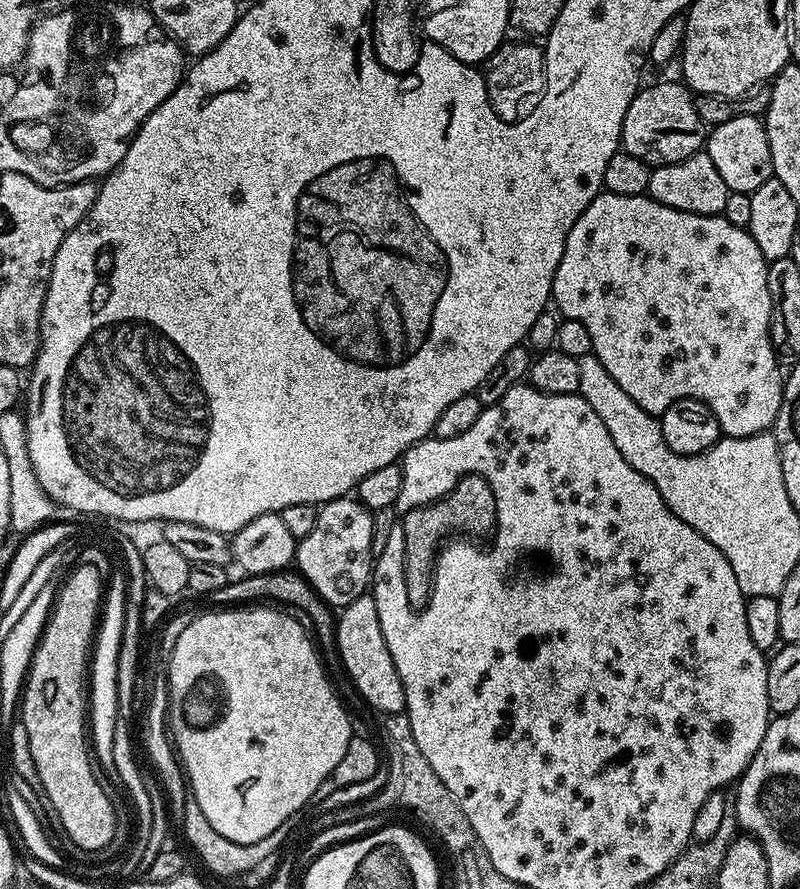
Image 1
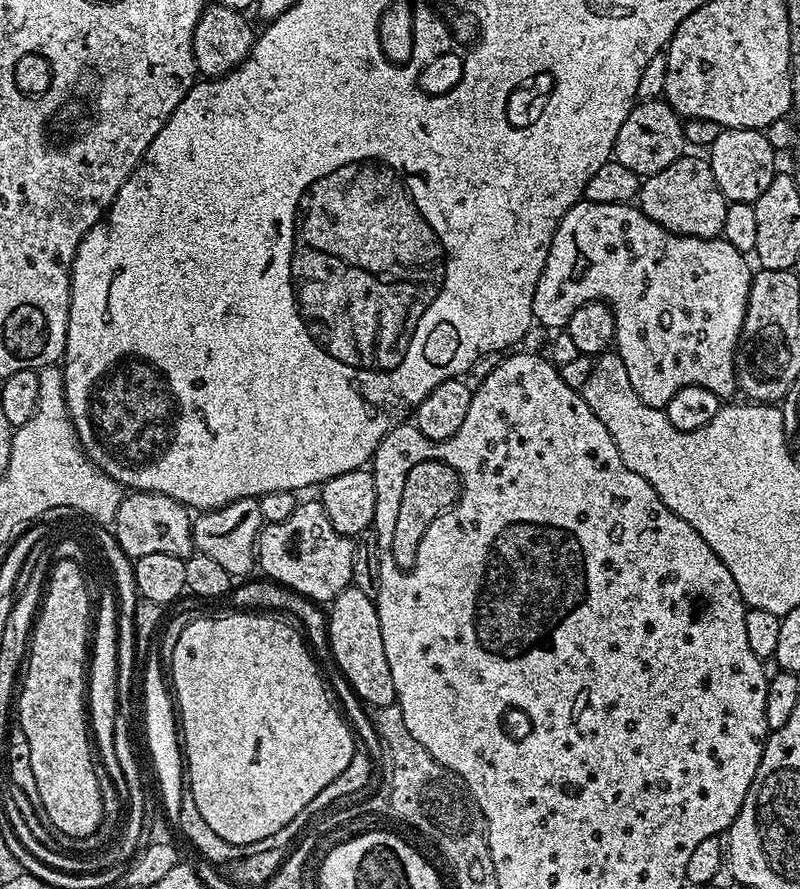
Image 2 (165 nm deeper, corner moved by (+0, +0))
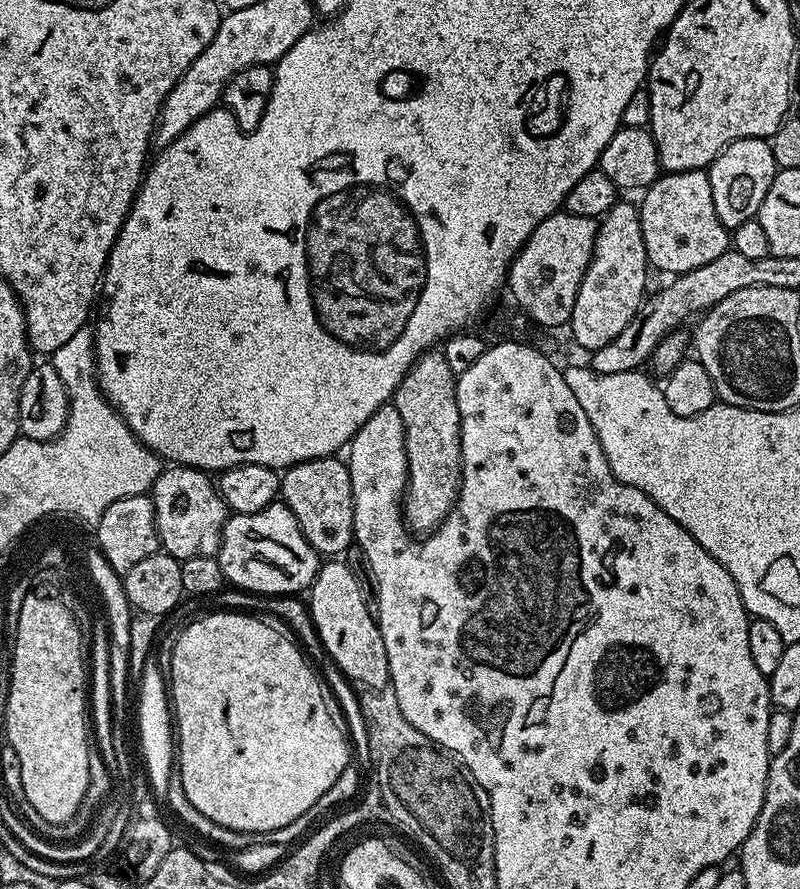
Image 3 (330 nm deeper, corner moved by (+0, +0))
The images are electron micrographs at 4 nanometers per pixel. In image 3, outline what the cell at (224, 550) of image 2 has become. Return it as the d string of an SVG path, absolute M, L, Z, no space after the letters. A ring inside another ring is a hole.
M165 467L154 482L150 495L156 511L156 529L163 551L178 561L199 556L216 556L219 553L230 509L221 498L219 487L209 473L201 472L198 468Z

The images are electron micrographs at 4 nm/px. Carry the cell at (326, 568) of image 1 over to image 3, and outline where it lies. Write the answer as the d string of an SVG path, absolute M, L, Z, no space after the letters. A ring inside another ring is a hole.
M283 502L266 506L254 514L229 515L224 524L218 559L229 585L266 596L300 594L303 588L304 591L311 589L322 563L320 553L306 542L298 518L294 518Z

